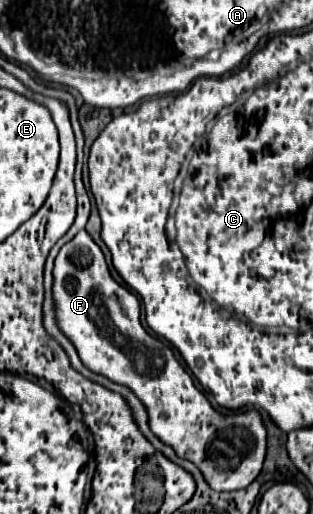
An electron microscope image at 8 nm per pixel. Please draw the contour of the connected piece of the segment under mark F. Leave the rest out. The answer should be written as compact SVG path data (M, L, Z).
M80 231L72 241L68 241L54 263L54 283L52 283L52 299L56 311L58 329L72 341L76 347L80 361L98 375L108 377L112 383L128 387L146 407L148 425L152 433L166 445L170 445L178 457L192 461L204 475L204 481L214 491L238 491L246 489L260 473L264 455L266 455L266 427L262 423L262 415L256 409L238 411L238 413L218 413L202 391L194 387L192 377L176 359L174 351L164 345L160 339L152 337L140 323L140 303L138 299L118 285L106 265L104 253L92 241L86 231Z

